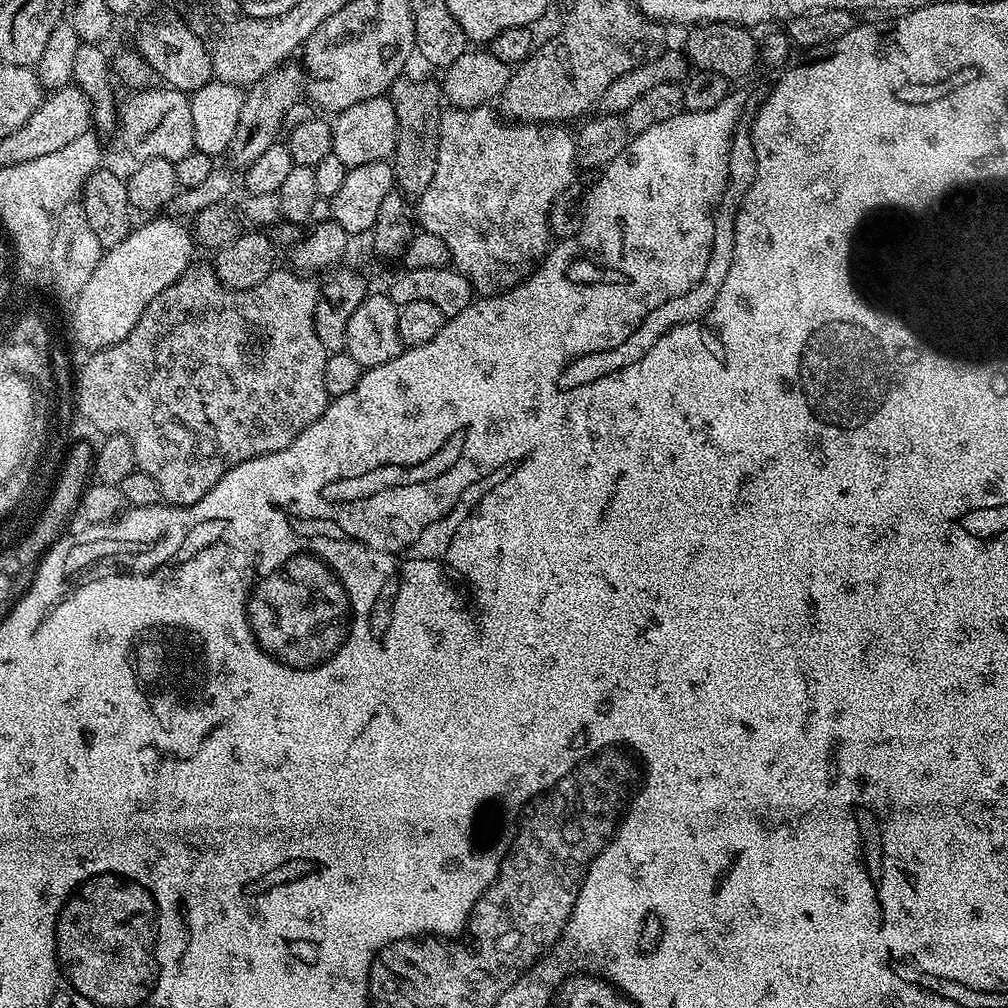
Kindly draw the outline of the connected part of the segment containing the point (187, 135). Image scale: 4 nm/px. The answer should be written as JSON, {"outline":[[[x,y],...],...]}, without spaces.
{"outline":[[[157,86],[145,92],[134,92],[122,104],[118,116],[118,133],[124,139],[124,148],[137,161],[166,158],[178,161],[194,151],[194,122],[190,119],[190,99],[177,88]]]}

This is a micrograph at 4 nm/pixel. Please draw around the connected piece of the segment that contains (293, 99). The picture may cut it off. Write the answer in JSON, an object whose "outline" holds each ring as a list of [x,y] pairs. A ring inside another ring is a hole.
{"outline":[[[286,62],[280,65],[245,91],[241,117],[238,118],[238,127],[234,130],[228,151],[228,158],[237,162],[238,167],[252,165],[263,151],[279,139],[278,132],[283,129],[285,113],[301,99],[306,84],[303,67],[297,64]]]}

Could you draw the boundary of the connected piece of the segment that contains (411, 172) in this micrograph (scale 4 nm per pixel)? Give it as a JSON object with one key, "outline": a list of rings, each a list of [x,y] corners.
{"outline":[[[401,78],[392,85],[390,99],[396,119],[396,150],[390,160],[395,176],[395,187],[405,198],[418,198],[426,194],[426,186],[438,170],[438,142],[442,115],[441,85],[435,80],[408,80]]]}

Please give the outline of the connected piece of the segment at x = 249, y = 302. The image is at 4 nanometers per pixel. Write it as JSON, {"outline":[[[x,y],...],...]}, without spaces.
{"outline":[[[193,263],[187,270],[179,276],[174,283],[166,286],[150,306],[138,318],[134,330],[109,348],[101,348],[98,352],[93,352],[87,358],[88,361],[80,368],[80,376],[74,380],[74,408],[80,412],[100,431],[100,434],[110,436],[125,436],[130,438],[130,446],[134,446],[134,458],[139,471],[150,474],[154,482],[158,482],[160,499],[165,504],[175,504],[177,508],[185,508],[210,494],[214,486],[234,466],[246,462],[255,456],[265,456],[274,454],[278,450],[286,450],[310,422],[314,422],[327,410],[330,397],[326,390],[326,362],[329,352],[318,342],[318,334],[314,330],[314,306],[320,297],[320,284],[311,275],[301,274],[299,271],[277,270],[272,272],[266,282],[254,286],[250,290],[233,290],[227,288],[221,280],[216,277],[215,267],[211,263]]]}

